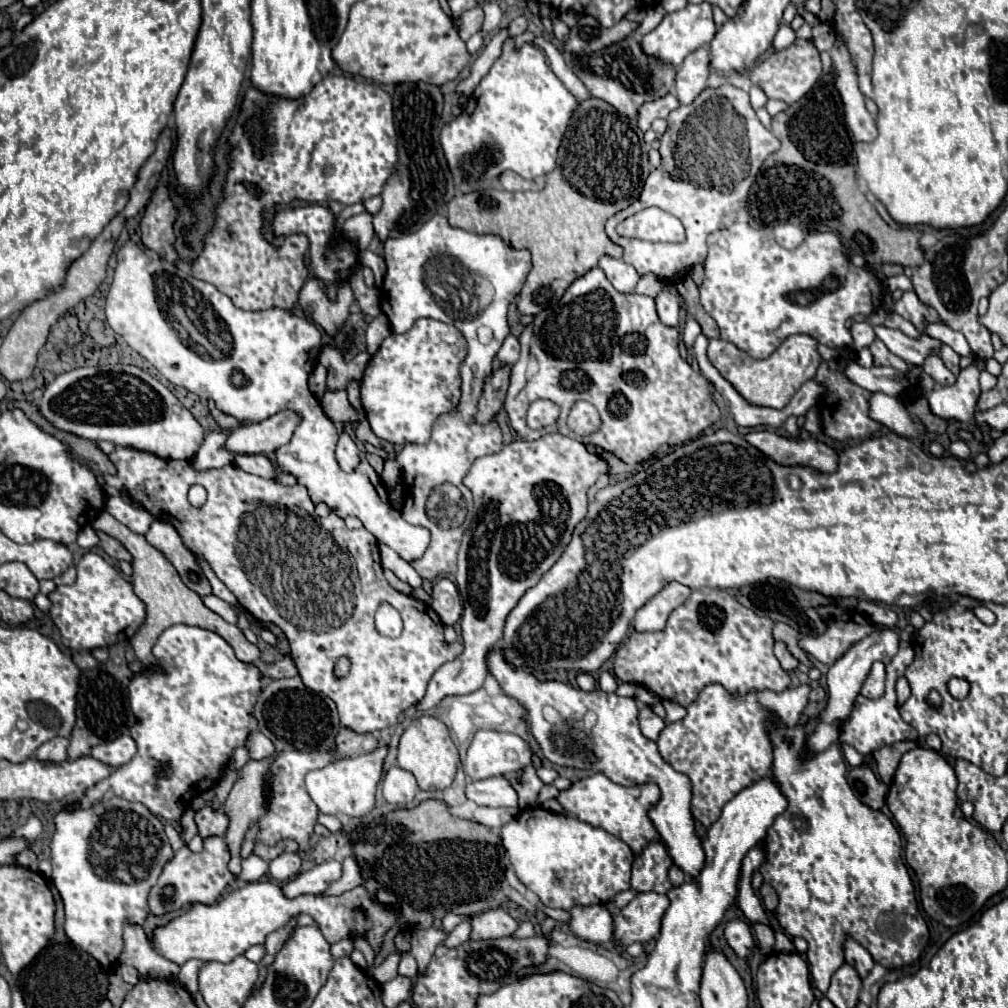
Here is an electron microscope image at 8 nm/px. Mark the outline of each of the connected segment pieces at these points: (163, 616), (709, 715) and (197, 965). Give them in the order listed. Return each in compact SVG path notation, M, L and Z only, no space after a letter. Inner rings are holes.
M101 512L93 522L91 522L91 528L93 530L101 530L113 538L117 538L119 542L125 544L125 548L131 552L133 556L133 588L135 588L135 594L145 602L147 606L147 618L143 622L143 626L137 630L137 634L129 640L137 658L147 666L147 668L159 668L157 664L157 658L153 656L151 648L153 644L157 642L157 638L163 634L163 630L167 630L169 626L173 624L187 624L187 626L199 626L199 628L205 628L205 630L211 630L215 634L219 634L223 640L229 642L229 646L235 650L235 656L245 662L245 664L253 664L259 668L261 676L263 678L287 678L287 676L297 676L297 668L293 664L293 658L291 656L285 656L273 664L267 664L263 658L261 658L261 652L257 646L249 644L247 638L243 636L243 632L235 626L235 624L229 624L225 622L219 614L211 612L199 598L197 592L189 590L177 570L173 570L173 564L153 546L149 546L149 542L145 540L145 536L141 534L135 534L131 532L127 526L123 526L121 522L117 522L113 516L109 516L107 512Z
M709 684L701 690L699 698L687 706L687 716L663 728L657 738L661 756L693 782L691 814L705 828L721 816L721 808L739 794L745 786L759 782L771 770L773 754L765 720L781 718L785 724L795 726L807 706L811 686L799 684L783 692L761 692L747 696L731 696L723 686Z
M187 960L183 966L181 966L181 972L179 972L179 982L193 994L197 992L197 974L201 970L205 962L203 960Z

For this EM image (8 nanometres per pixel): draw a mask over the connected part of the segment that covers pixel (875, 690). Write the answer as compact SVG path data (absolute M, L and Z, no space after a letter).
M875 662L871 674L867 676L861 694L867 698L879 698L885 692L885 664L883 662Z

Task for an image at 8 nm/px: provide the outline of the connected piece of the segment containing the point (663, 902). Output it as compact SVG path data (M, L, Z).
M639 892L615 918L615 942L627 946L631 942L649 942L657 938L667 906L669 898L665 894Z

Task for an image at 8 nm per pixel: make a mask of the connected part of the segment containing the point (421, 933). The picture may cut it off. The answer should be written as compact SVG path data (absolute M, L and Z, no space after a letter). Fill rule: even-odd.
M427 928L427 930L415 930L411 936L411 954L417 960L419 966L419 974L425 974L425 968L435 952L435 948L447 938L447 934L443 930L437 928Z

